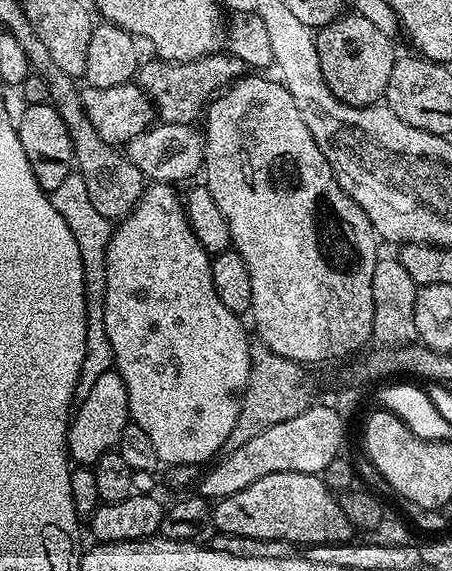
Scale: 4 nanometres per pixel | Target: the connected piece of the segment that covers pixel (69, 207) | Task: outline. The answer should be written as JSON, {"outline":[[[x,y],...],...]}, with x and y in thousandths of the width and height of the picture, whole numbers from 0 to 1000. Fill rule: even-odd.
{"outline":[[[159,299],[122,331],[108,333],[106,343],[115,363],[133,370],[142,391],[150,391],[150,405],[159,405],[159,419],[168,419],[168,433],[177,433],[177,454],[186,468],[186,503],[190,504],[190,620],[186,636],[177,636],[177,664],[168,671],[164,702],[188,699],[204,685],[212,664],[221,657],[252,646],[248,601],[239,601],[239,587],[230,580],[230,517],[235,515],[235,441],[243,424],[248,391],[212,363],[204,363],[204,349],[195,349],[195,327],[186,327],[181,305]]]}

